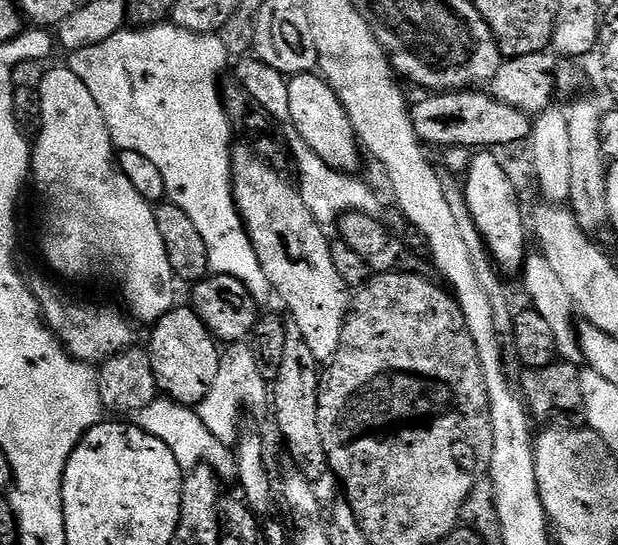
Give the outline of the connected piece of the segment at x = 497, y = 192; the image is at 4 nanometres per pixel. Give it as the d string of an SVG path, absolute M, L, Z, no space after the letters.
M491 151L476 152L465 174L463 186L472 222L480 233L494 264L504 274L517 275L522 272L529 256L529 250L527 250L529 239L531 240L529 225L528 222L527 225L525 223L517 189L495 155Z

